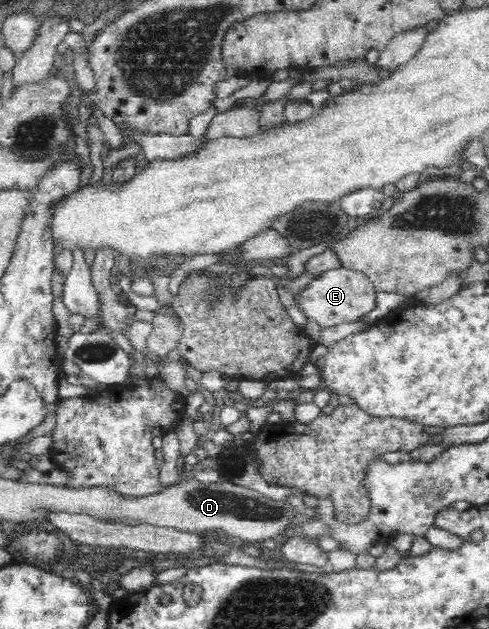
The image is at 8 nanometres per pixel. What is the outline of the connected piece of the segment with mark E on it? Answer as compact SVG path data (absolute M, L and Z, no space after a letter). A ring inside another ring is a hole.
M339 267L321 273L317 279L305 285L305 289L296 295L294 300L306 317L316 321L320 328L333 327L339 323L357 321L372 312L376 308L376 291L363 273Z

